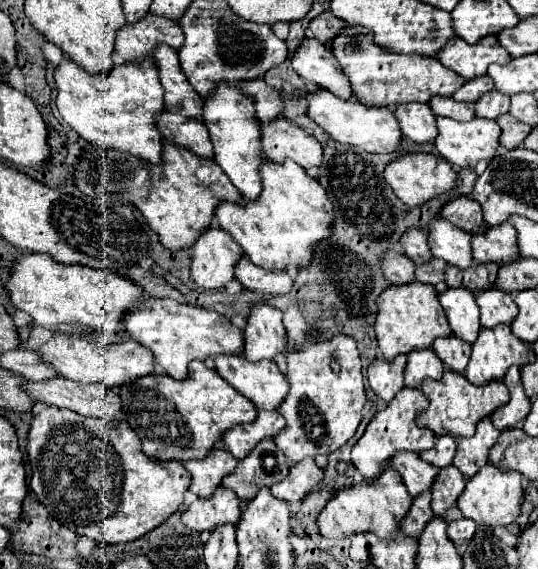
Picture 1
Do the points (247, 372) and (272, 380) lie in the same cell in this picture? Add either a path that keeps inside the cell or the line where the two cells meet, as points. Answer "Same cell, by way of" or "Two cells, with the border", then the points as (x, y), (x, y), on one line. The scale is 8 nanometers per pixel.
Same cell, by way of (260, 374)

